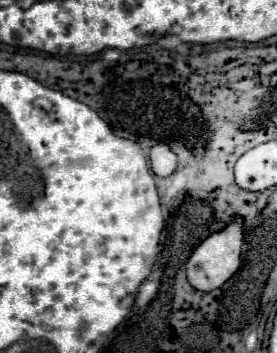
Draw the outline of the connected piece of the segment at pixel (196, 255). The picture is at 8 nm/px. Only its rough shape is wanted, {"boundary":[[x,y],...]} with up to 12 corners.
{"boundary":[[234,215],[186,261],[198,291],[222,287],[240,269],[244,219]]}

